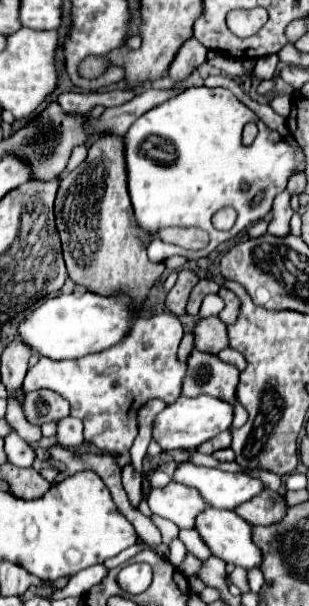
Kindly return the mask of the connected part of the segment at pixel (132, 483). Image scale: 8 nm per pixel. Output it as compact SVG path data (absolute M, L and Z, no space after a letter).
M127 463L123 469L121 469L121 475L123 475L123 487L129 495L129 501L137 507L139 501L143 499L143 491L141 491L141 473L135 471L133 463Z

